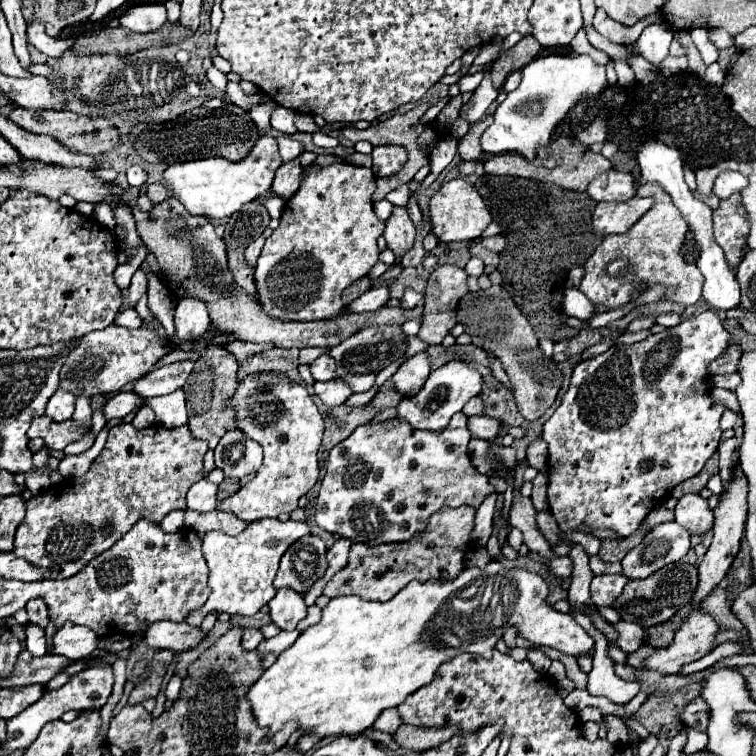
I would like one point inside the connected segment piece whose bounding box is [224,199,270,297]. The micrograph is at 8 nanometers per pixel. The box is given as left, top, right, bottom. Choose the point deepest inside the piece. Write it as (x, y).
(248, 223)

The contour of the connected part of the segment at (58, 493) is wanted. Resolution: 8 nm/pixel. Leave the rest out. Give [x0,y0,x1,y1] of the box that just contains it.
[14,423,208,579]

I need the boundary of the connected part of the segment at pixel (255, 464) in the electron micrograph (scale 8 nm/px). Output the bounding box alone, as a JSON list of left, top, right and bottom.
[214,429,262,479]

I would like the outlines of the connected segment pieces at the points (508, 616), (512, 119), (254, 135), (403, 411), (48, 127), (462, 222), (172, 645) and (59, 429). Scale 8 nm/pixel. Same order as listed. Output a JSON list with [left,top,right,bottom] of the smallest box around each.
[[246,559,594,739],[480,55,608,159],[128,103,260,165],[396,361,482,431],[8,107,118,155],[430,179,492,243],[144,621,204,651],[28,417,88,451]]

